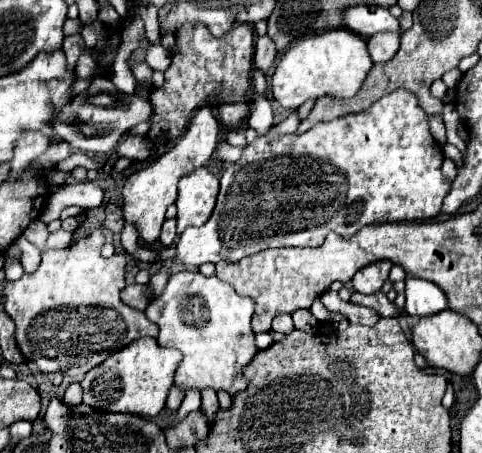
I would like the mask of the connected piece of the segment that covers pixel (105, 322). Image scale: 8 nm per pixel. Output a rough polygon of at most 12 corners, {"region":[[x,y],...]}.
{"region":[[103,224],[46,250],[3,288],[15,342],[41,372],[87,374],[157,336],[121,302],[125,254]]}

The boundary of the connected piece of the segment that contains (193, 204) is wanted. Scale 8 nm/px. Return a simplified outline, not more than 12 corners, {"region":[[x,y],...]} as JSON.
{"region":[[211,166],[179,180],[177,228],[209,220],[219,192]]}

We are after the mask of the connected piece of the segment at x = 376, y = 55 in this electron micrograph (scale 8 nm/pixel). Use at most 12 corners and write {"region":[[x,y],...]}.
{"region":[[383,32],[367,40],[371,60],[387,62],[399,50],[401,32]]}

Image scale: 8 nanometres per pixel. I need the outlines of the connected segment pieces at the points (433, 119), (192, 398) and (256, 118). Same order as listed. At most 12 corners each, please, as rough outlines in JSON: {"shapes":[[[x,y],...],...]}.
{"shapes":[[[429,116],[431,134],[445,142],[445,126],[437,116]],[[186,393],[172,423],[201,408],[200,393]],[[251,90],[247,124],[265,132],[273,124],[273,112],[265,96]]]}

